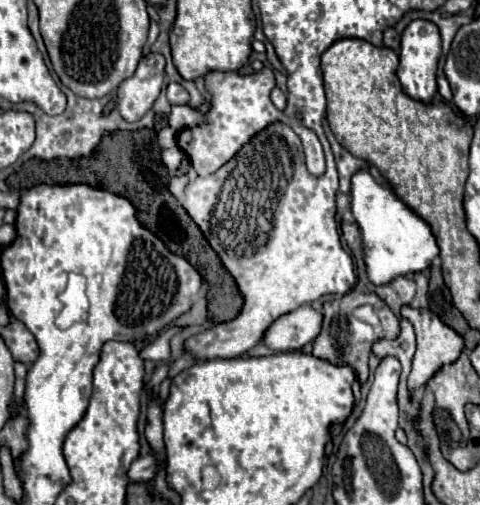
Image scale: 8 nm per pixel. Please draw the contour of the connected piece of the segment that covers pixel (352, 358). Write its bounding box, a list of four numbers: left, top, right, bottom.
[313,282,399,384]

